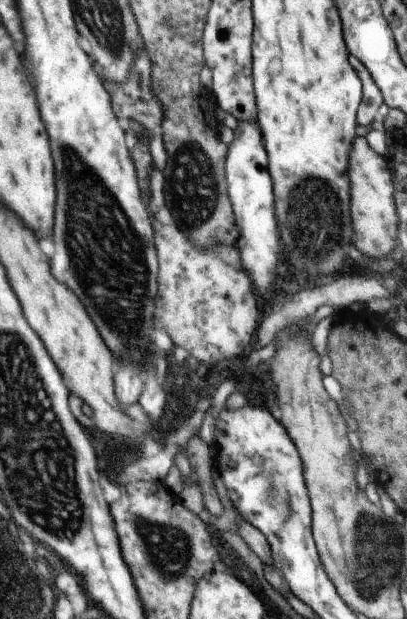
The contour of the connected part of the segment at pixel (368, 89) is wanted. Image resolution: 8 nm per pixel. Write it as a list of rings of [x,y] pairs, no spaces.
[[[349,54],[348,58],[351,68],[355,70],[355,74],[362,84],[361,102],[359,103],[359,108],[357,108],[357,124],[365,126],[371,124],[373,121],[373,114],[377,112],[377,108],[384,102],[382,101],[379,89],[374,85],[373,79],[370,77],[370,74],[363,64],[352,54]]]

